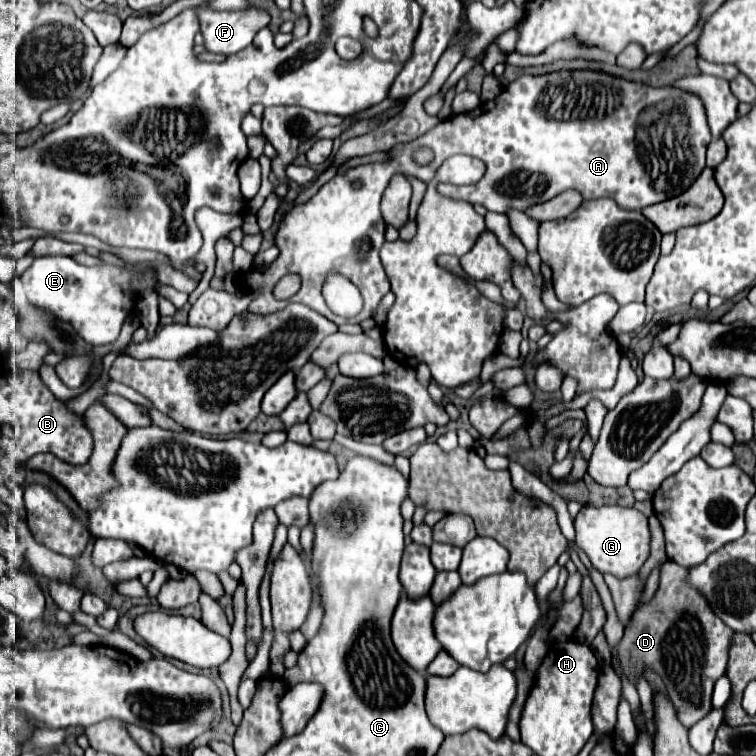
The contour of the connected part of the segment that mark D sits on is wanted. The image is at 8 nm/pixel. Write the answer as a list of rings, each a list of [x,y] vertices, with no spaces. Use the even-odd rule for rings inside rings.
[[[664,563],[656,595],[636,611],[624,629],[618,655],[628,679],[630,667],[638,671],[642,671],[642,667],[652,667],[662,677],[666,693],[678,711],[678,719],[684,727],[692,727],[712,711],[712,689],[716,679],[726,671],[732,633],[734,631],[712,613],[706,599],[686,585],[686,569],[674,563]]]

